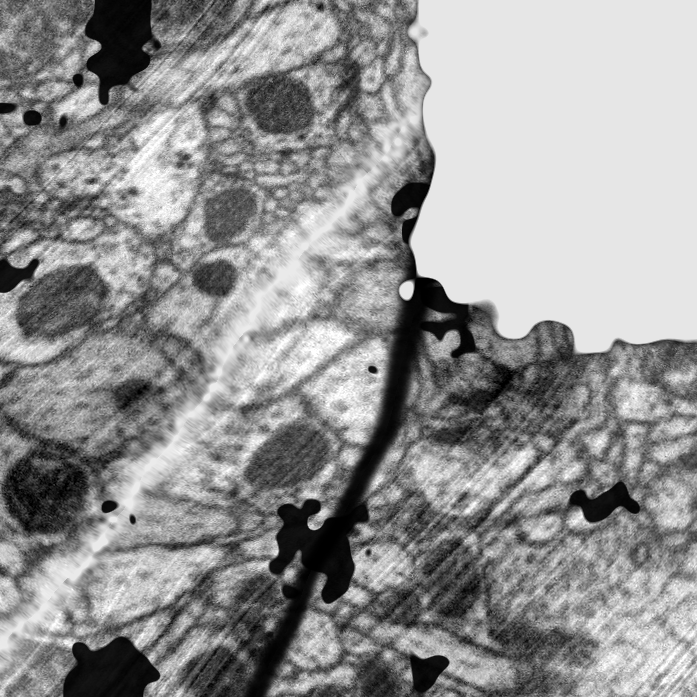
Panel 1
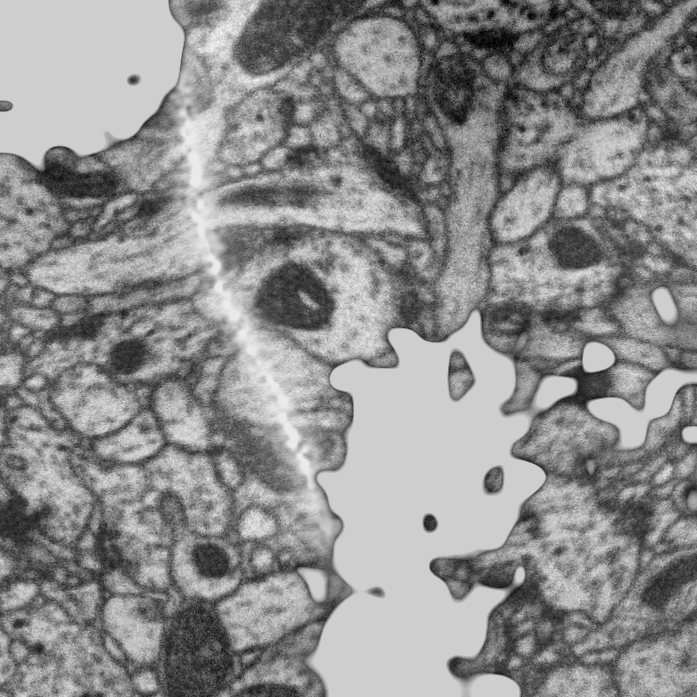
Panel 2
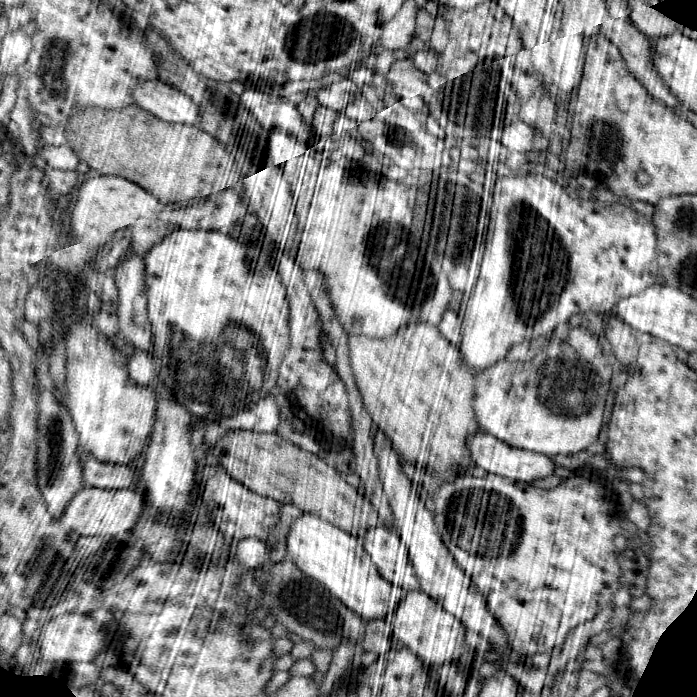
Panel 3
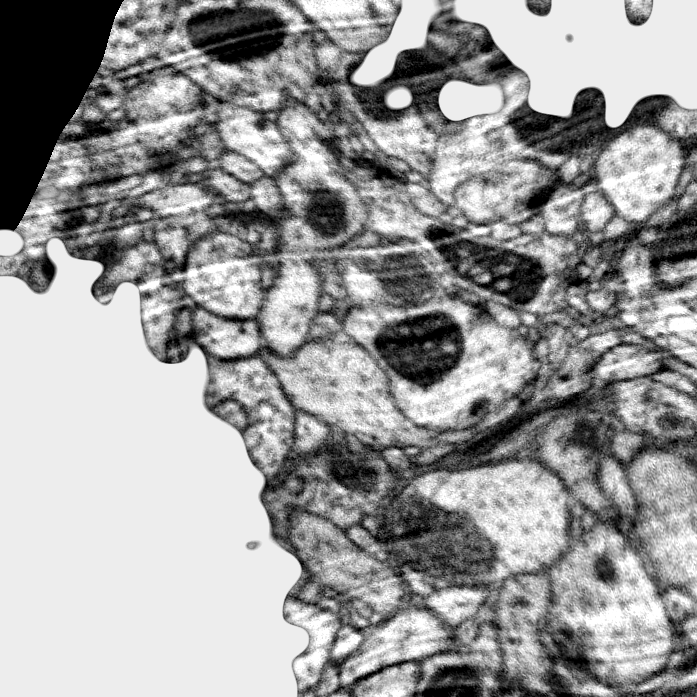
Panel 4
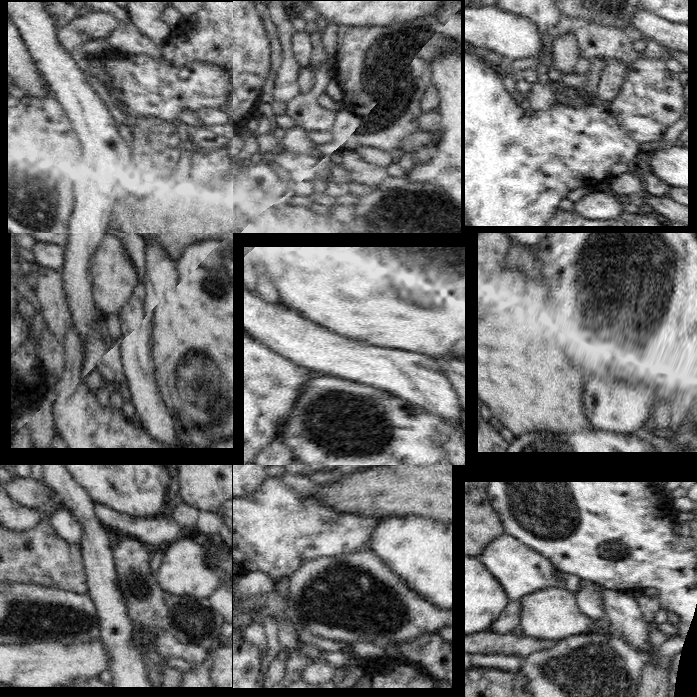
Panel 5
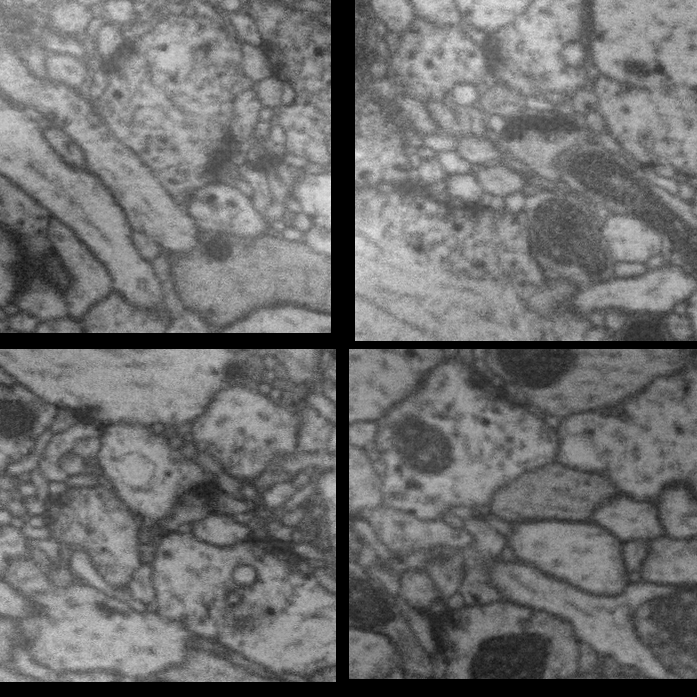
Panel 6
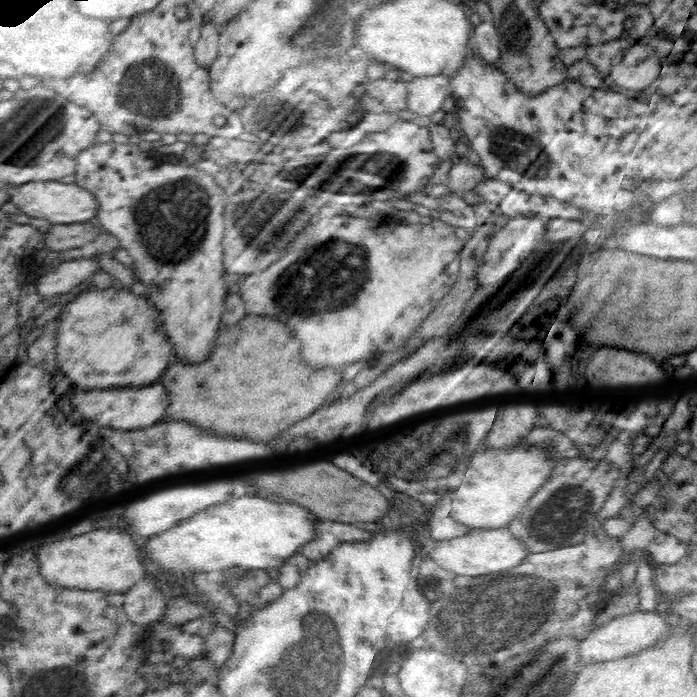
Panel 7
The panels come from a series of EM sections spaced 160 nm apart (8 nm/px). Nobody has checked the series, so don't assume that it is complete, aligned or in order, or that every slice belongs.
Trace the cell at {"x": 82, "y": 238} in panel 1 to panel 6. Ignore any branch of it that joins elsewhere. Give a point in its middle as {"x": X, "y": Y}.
{"x": 218, "y": 529}

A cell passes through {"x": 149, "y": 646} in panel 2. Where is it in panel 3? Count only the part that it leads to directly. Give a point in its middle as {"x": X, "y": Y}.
{"x": 416, "y": 620}

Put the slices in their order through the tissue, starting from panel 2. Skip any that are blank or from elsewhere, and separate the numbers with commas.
2, 4, 7, 3, 5, 1, 6

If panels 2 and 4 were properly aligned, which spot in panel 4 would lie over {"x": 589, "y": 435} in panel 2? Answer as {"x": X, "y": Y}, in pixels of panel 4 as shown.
{"x": 589, "y": 632}

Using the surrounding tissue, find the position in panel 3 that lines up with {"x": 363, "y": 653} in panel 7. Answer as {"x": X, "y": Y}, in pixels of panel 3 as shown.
{"x": 143, "y": 609}

